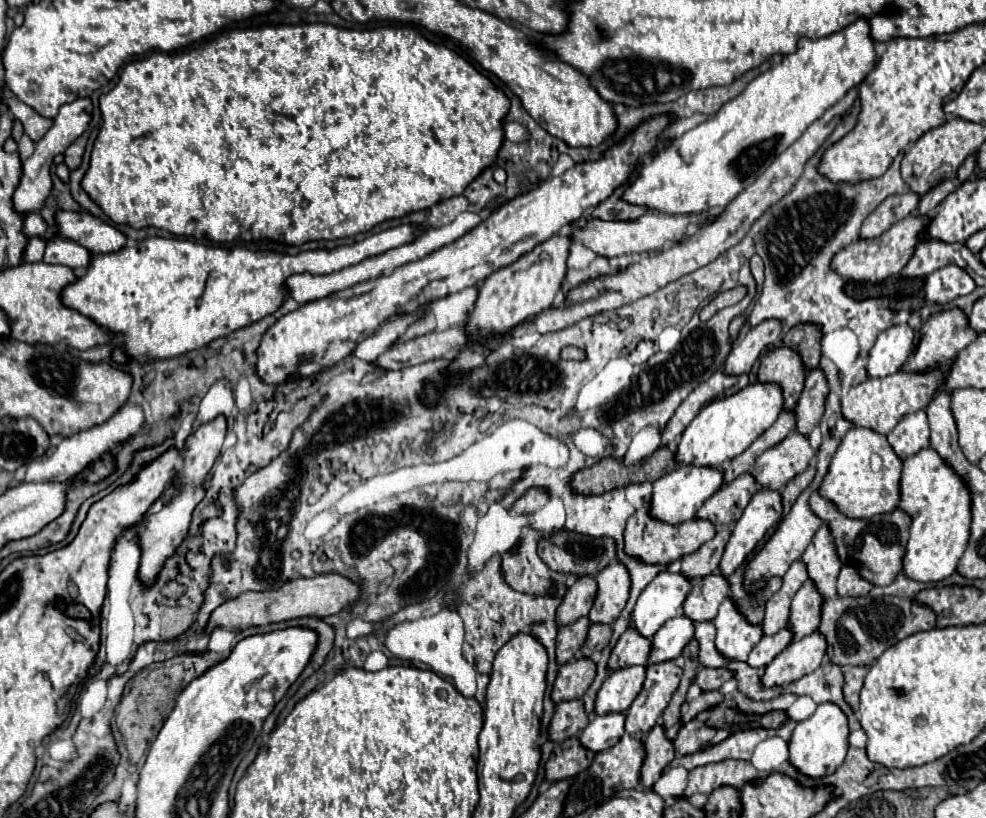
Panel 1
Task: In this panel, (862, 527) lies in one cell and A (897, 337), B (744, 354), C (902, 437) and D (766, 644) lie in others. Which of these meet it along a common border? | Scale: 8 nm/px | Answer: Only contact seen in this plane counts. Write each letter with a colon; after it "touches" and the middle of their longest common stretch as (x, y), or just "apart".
A: apart
B: apart
C: apart
D: apart

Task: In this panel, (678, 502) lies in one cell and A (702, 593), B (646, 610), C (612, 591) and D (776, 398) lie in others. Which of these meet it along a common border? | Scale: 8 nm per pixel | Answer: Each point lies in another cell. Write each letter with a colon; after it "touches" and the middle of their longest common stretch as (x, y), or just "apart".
A: apart
B: apart
C: apart
D: touches (699, 465)

